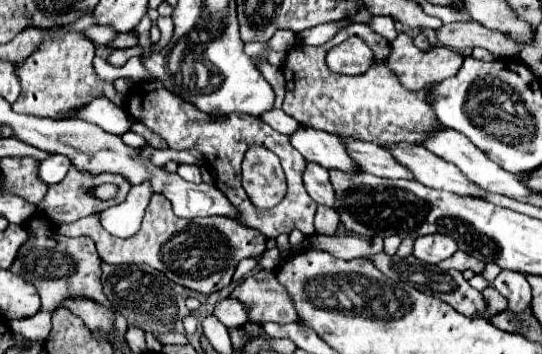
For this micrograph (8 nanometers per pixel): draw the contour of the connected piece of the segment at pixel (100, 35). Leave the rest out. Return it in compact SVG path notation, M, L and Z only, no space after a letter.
M93 25L93 27L85 29L83 35L85 35L89 41L97 43L97 45L105 45L105 43L109 43L117 33L115 33L111 27L99 27L99 25Z

